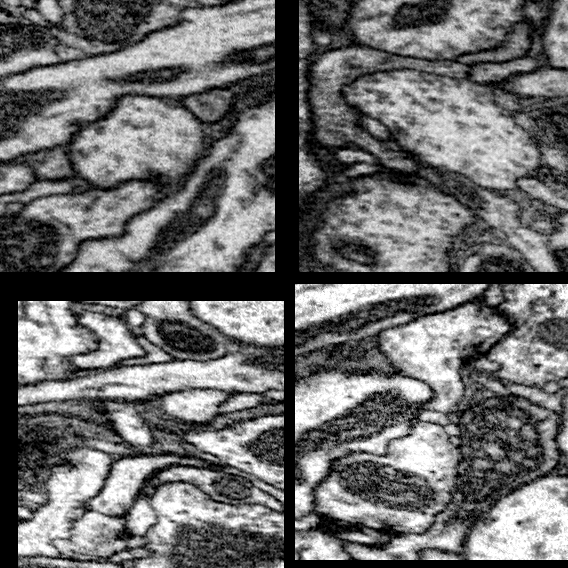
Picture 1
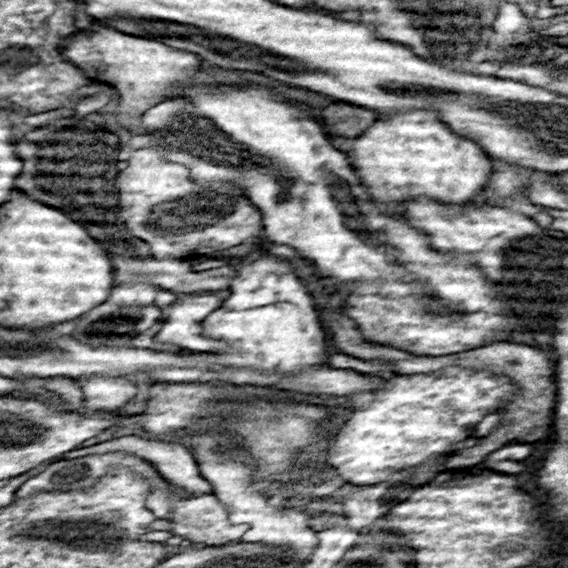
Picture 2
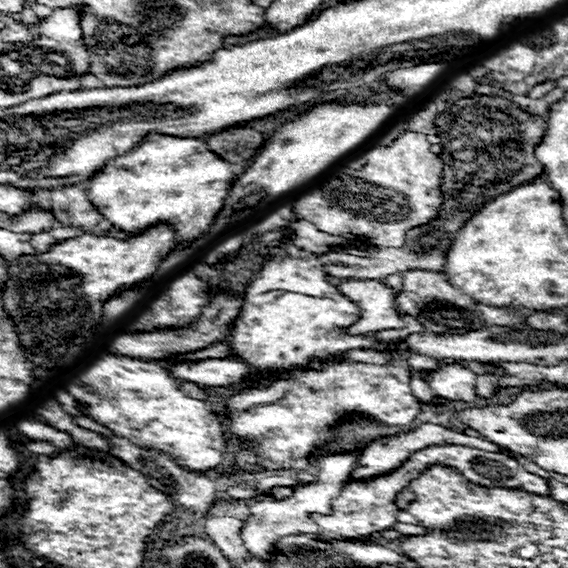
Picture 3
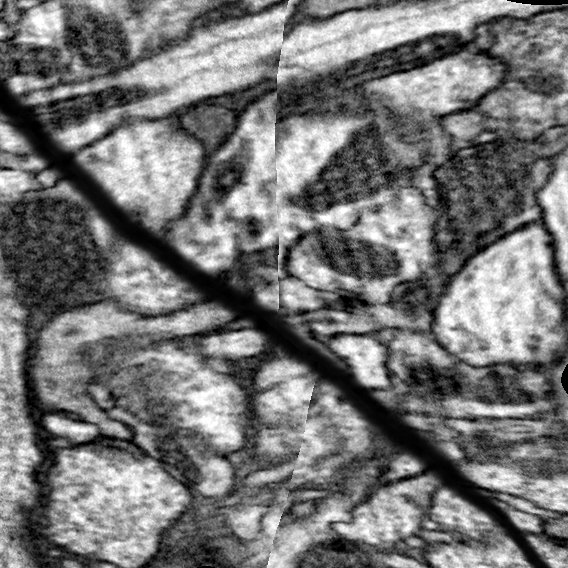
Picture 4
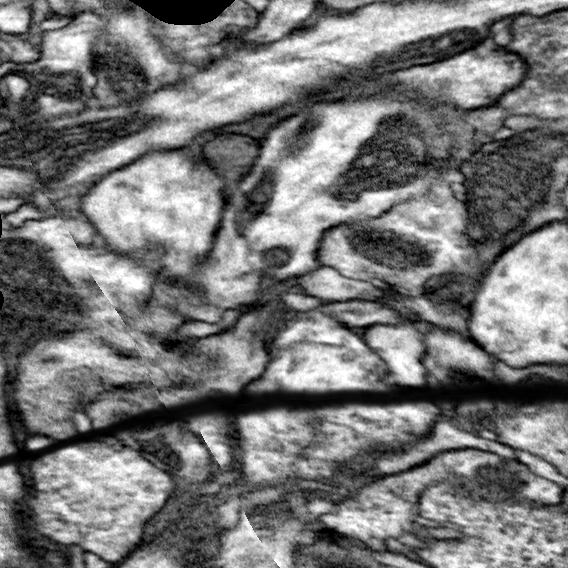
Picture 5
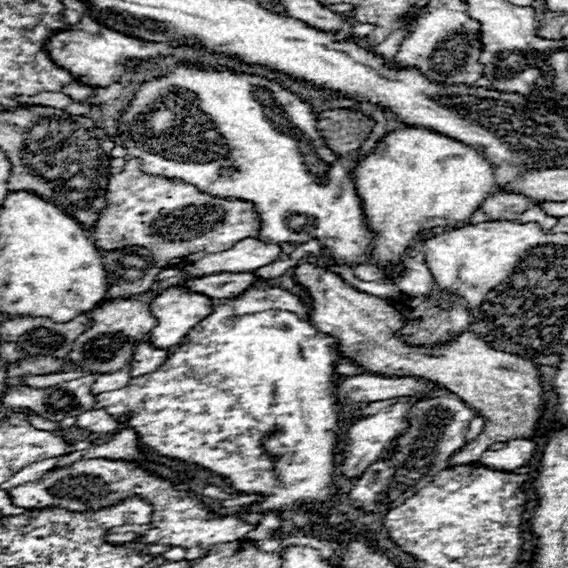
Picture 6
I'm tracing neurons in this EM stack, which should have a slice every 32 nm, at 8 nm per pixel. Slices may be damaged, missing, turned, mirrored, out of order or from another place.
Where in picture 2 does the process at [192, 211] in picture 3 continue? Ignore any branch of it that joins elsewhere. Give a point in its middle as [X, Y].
[401, 156]

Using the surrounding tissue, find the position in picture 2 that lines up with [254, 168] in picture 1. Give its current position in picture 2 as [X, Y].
[304, 180]

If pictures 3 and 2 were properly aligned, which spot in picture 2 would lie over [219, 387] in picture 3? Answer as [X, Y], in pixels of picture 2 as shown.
[340, 398]

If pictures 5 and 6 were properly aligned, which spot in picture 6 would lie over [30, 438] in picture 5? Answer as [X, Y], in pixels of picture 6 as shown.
[531, 441]

